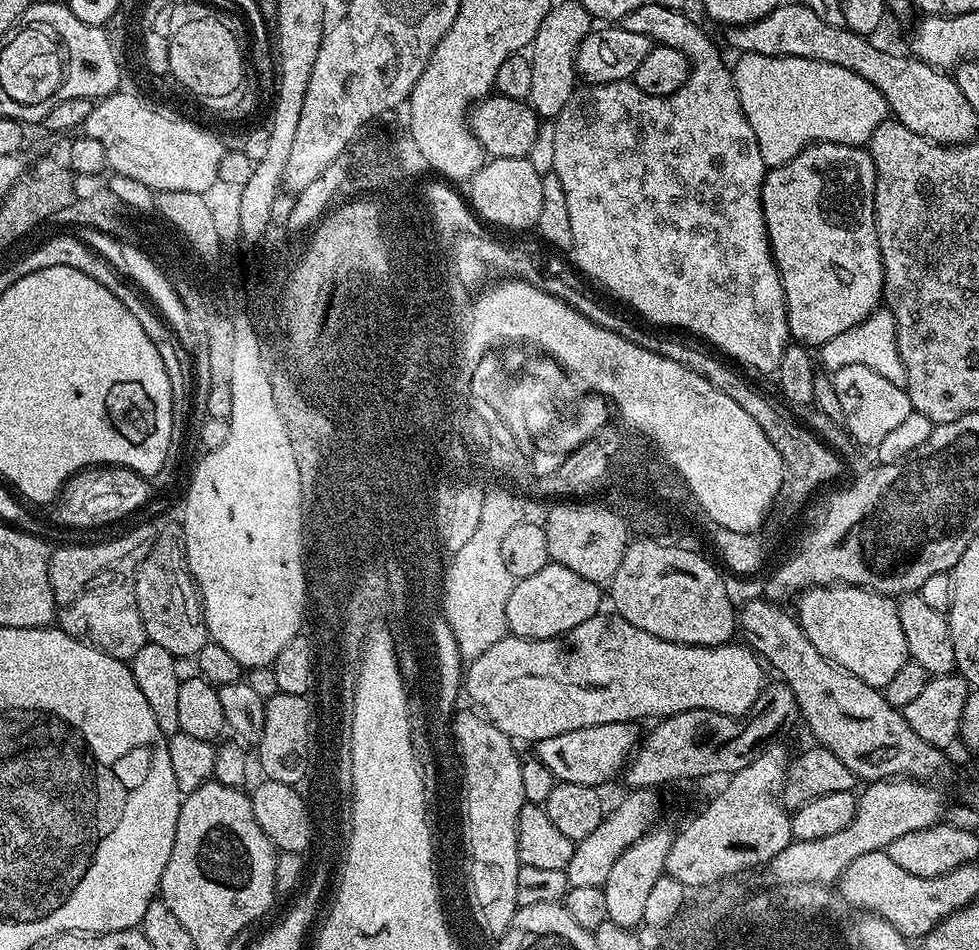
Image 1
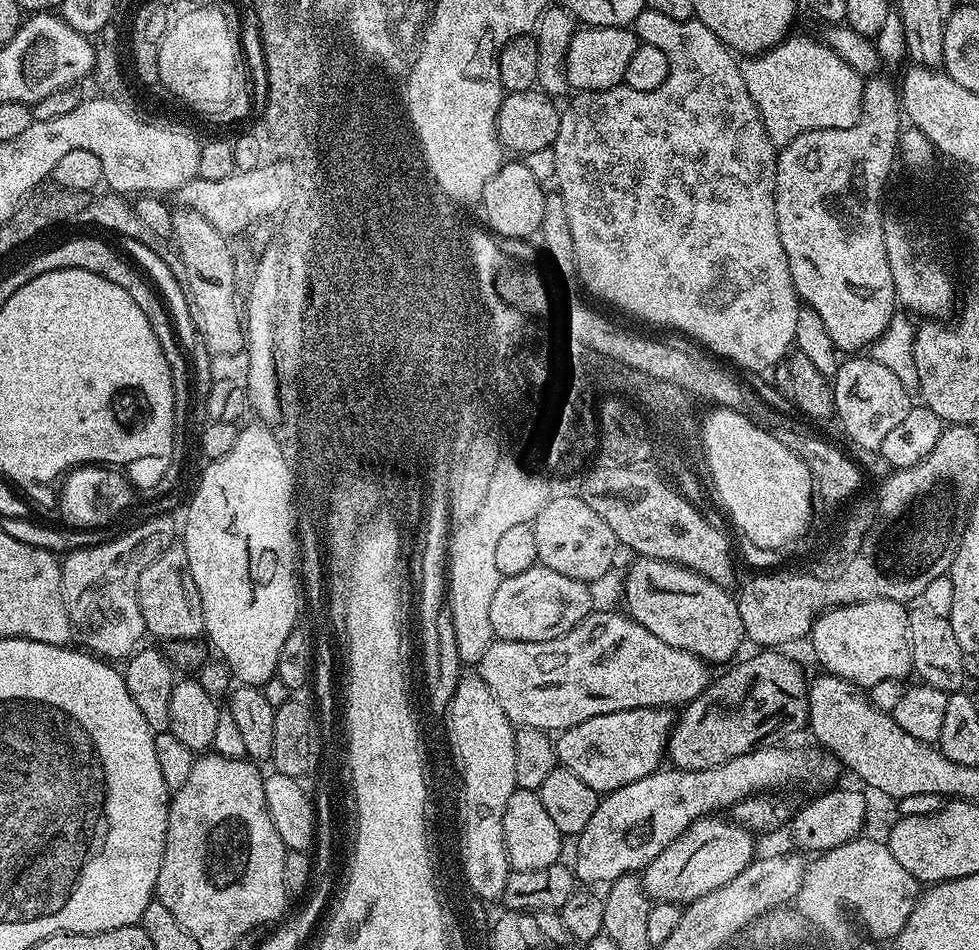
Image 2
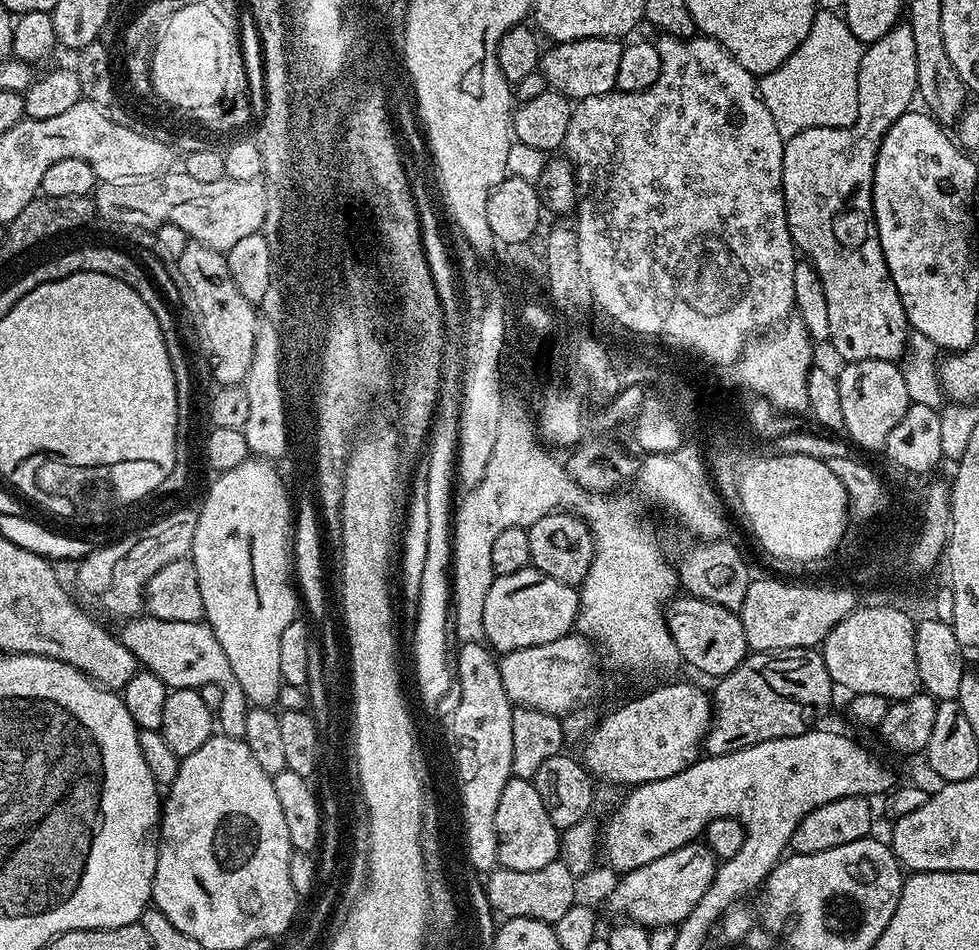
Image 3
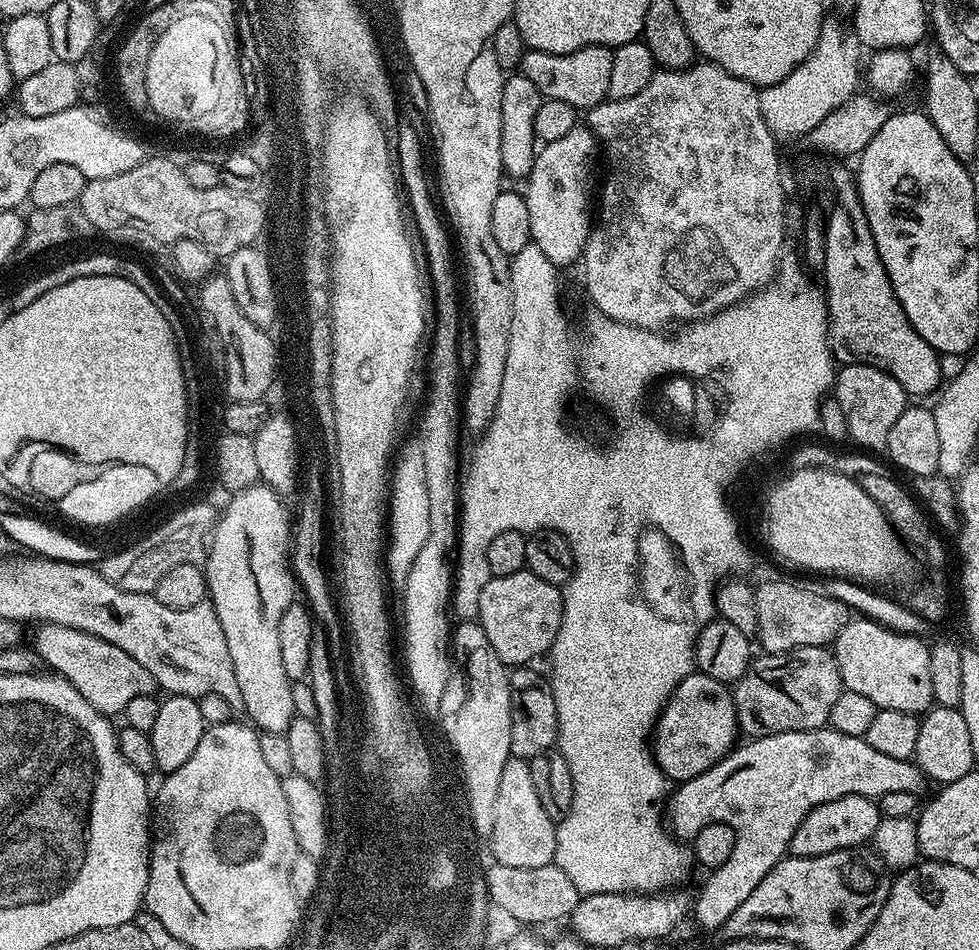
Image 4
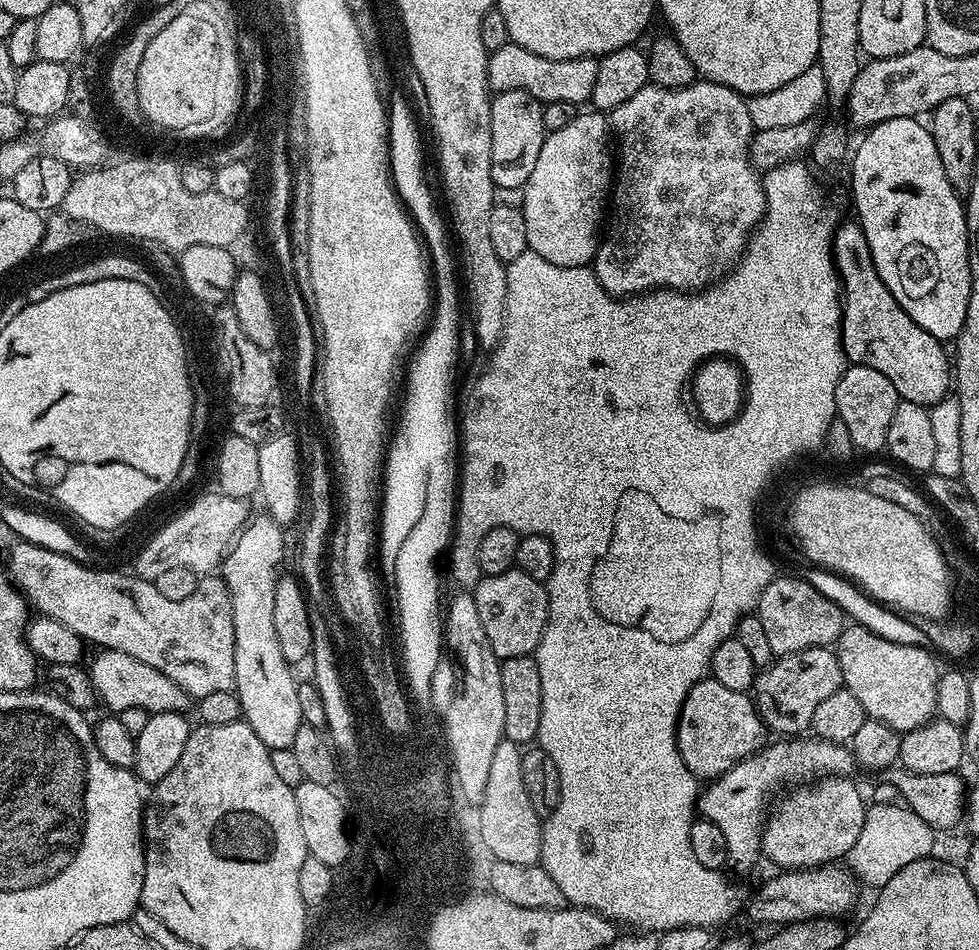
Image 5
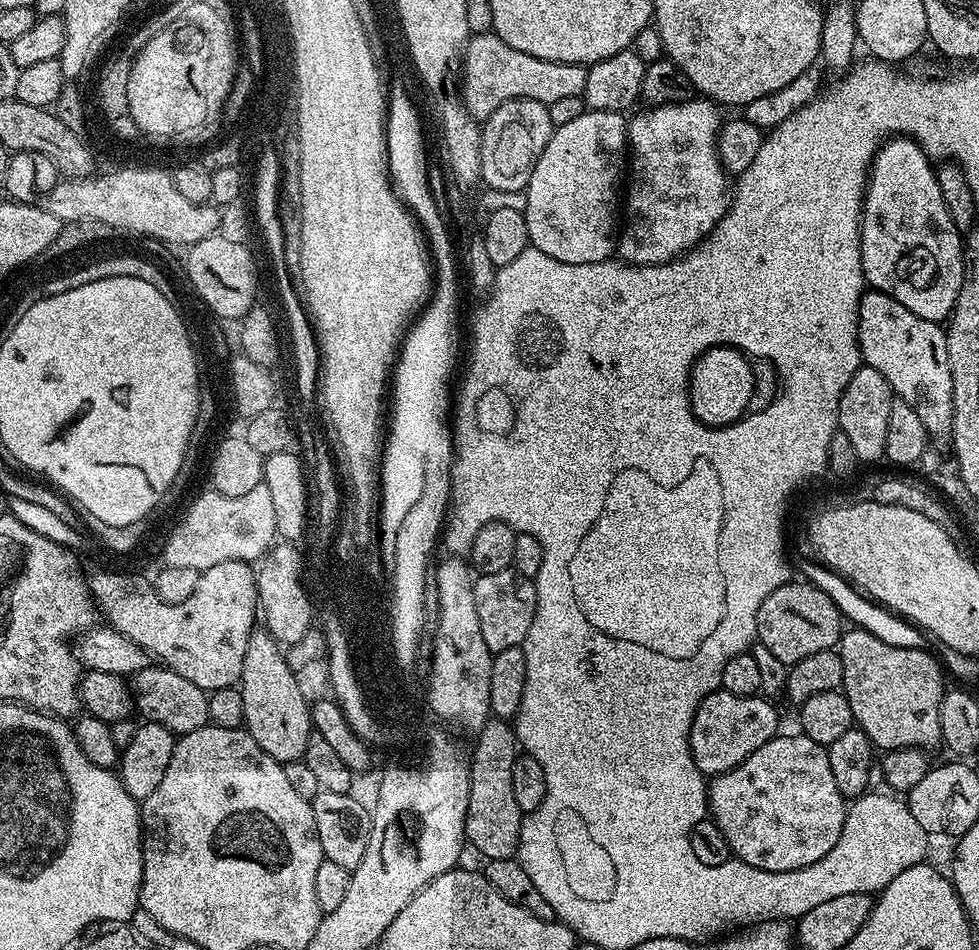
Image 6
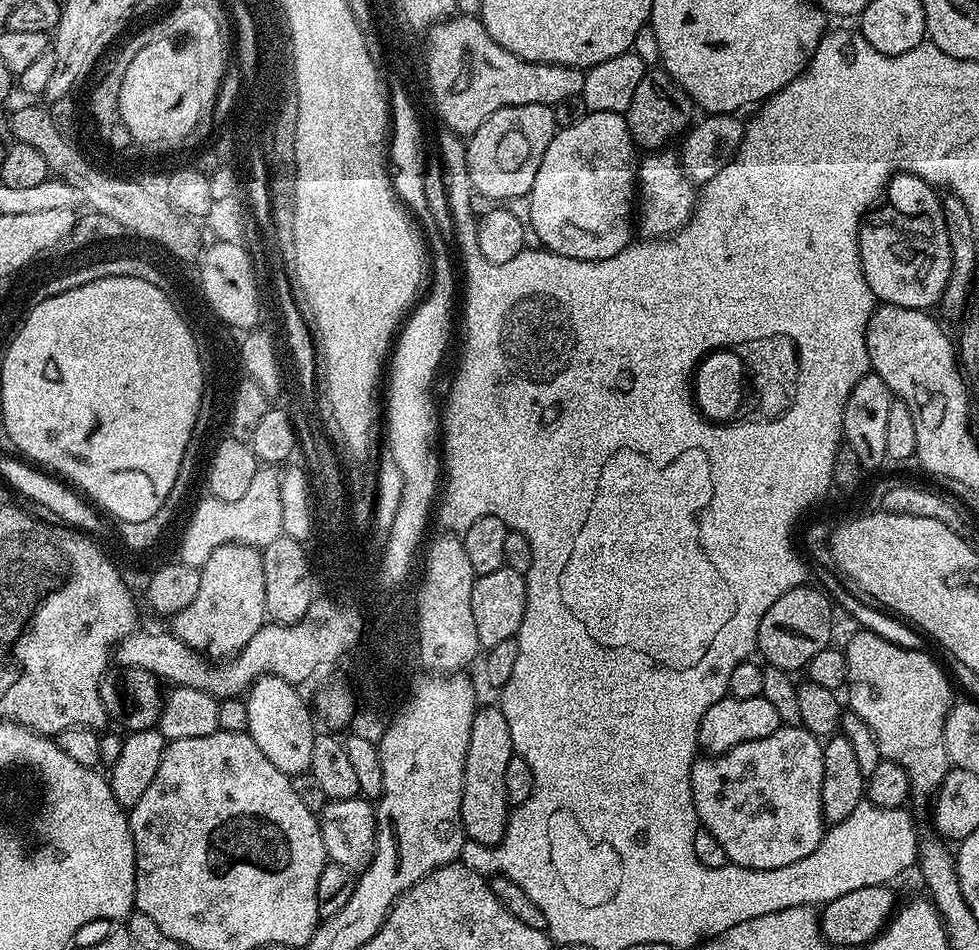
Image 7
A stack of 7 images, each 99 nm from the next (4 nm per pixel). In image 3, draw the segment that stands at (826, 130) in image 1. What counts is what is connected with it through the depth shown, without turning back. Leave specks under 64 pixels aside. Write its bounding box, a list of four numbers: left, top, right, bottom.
[758,10,865,138]

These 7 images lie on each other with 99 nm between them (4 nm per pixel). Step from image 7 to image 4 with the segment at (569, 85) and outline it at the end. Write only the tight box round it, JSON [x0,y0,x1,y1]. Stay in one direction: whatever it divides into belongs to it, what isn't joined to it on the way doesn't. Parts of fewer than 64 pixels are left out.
[519,46,613,110]

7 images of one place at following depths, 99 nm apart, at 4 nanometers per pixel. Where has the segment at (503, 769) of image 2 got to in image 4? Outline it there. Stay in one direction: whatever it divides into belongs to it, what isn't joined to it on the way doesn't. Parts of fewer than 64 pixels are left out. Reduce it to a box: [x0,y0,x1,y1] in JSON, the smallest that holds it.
[450,618,512,829]

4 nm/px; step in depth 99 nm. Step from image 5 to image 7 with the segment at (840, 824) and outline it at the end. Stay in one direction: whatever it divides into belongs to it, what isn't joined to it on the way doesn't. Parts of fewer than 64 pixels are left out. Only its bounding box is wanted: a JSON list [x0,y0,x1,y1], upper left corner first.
[692,726,826,870]

